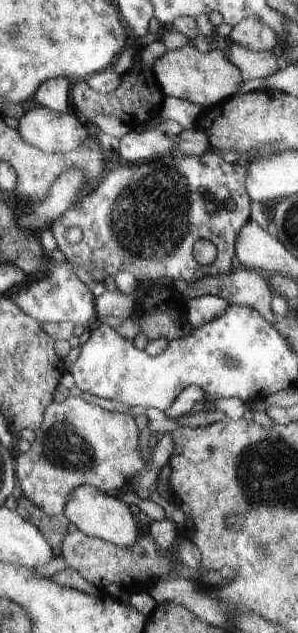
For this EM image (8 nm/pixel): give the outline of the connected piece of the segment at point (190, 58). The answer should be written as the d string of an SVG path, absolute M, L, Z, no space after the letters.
M183 47L177 51L165 51L155 63L153 63L155 79L159 83L159 89L165 97L177 97L191 101L199 105L203 111L219 107L223 101L239 95L241 91L241 73L239 69L227 59L225 51L207 51L199 53L195 47Z

